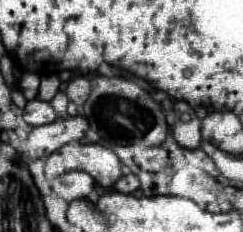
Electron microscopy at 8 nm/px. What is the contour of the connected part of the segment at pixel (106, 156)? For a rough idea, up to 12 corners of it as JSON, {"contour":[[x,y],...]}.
{"contour":[[79,142],[49,154],[47,178],[83,170],[105,190],[123,176],[111,148]]}

